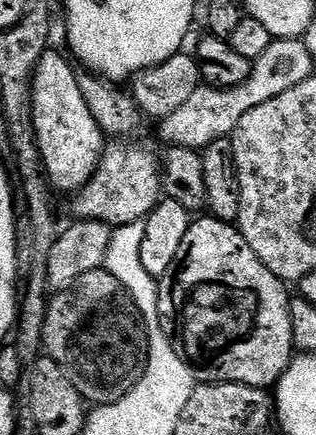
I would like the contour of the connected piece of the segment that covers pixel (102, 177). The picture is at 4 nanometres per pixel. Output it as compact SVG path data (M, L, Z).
M129 144L106 145L89 183L72 195L74 219L101 222L110 228L129 226L148 218L157 203L162 201L162 167L158 155L141 146L125 145Z

